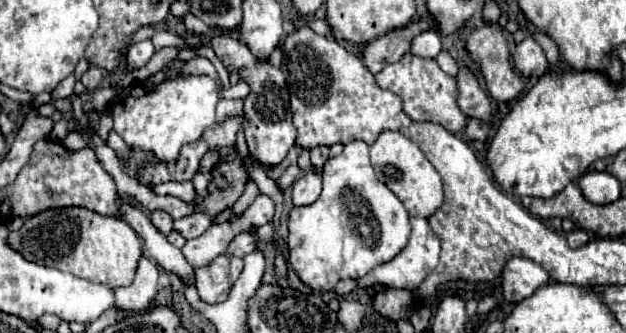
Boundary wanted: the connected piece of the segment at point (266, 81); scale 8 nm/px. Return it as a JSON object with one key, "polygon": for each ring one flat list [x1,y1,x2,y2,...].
{"polygon":[[213,37,211,47,227,69,239,71,239,75,251,85,251,93,245,97,245,119,247,119,245,139,247,139,247,147,249,147,251,155,263,167,279,165,287,157,287,153,293,147,295,137,297,137,295,125,291,121,289,89,287,89,281,69,269,65,267,61,255,59,251,55,251,51,247,49,247,45,239,43,237,39,231,39,231,37]]}

